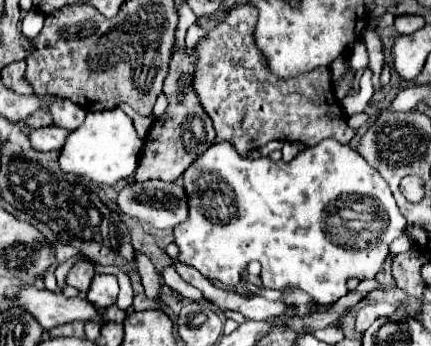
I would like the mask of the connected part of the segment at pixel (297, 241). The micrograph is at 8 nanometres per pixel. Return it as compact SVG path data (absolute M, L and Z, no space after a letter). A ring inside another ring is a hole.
M323 139L319 145L301 151L289 163L275 163L267 157L251 161L235 153L235 149L227 143L213 143L207 153L197 157L183 175L183 187L191 197L191 211L189 219L173 229L175 243L181 249L179 261L195 267L207 279L217 279L225 285L239 285L241 263L259 261L263 267L263 285L267 289L301 289L311 295L315 303L335 303L348 292L347 279L373 279L381 271L389 257L389 245L405 231L407 225L387 181L379 175L379 171L363 161L363 157L349 145L343 145L335 139ZM345 197L355 197L359 201L365 201L363 197L373 199L371 205L375 205L387 217L385 231L377 243L369 243L369 249L351 251L333 243L327 235L329 215L333 215L337 209L333 205L345 201ZM227 203L233 203L235 209L235 215L231 217L227 217Z

